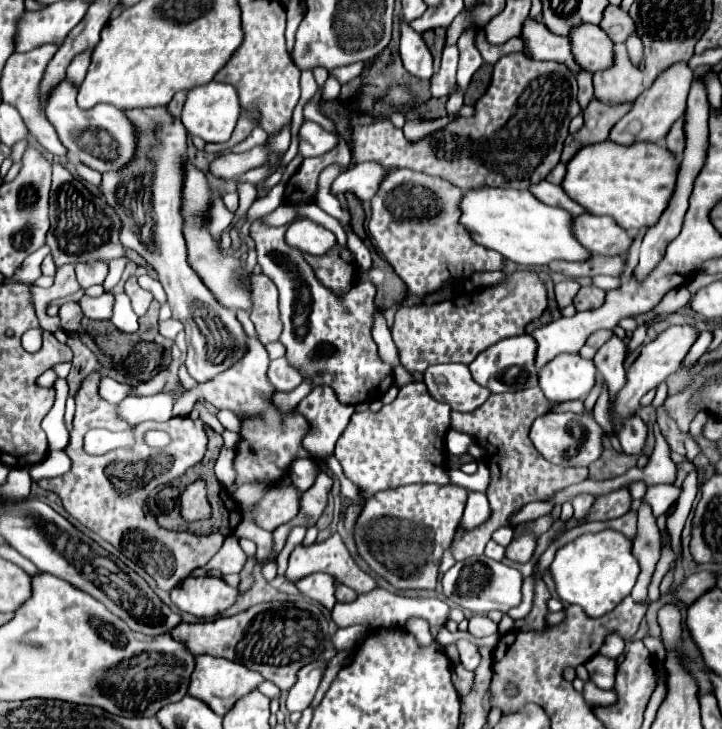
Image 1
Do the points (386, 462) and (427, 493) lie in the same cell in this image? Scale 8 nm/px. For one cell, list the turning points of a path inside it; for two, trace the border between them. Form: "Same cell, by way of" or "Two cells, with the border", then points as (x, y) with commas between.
Two cells, with the border (370, 500), (372, 497), (375, 497), (375, 494), (383, 490), (390, 490), (391, 488), (398, 488), (407, 484), (433, 483), (448, 486), (451, 483)

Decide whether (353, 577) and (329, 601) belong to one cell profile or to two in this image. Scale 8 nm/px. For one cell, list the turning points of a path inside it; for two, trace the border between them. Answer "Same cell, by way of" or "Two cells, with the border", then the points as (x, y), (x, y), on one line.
Two cells, with the border (295, 586), (297, 585), (297, 582), (300, 579), (306, 578), (307, 576), (316, 573), (327, 573), (330, 574), (334, 579)

